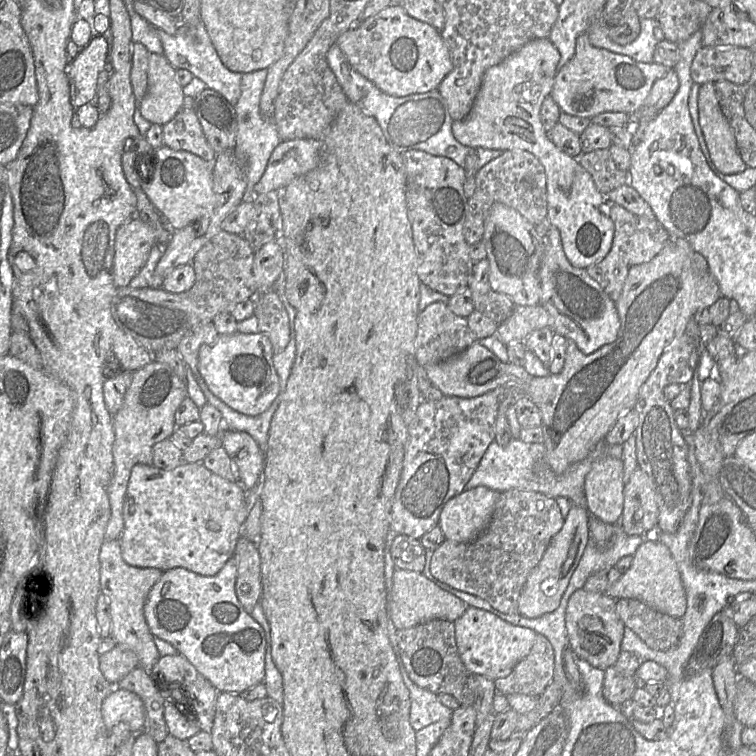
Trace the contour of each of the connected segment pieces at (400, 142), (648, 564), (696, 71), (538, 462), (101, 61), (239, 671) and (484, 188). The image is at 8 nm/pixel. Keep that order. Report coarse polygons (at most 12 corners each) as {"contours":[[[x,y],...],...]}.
{"contours":[[[337,44],[327,61],[349,102],[401,154],[422,150],[464,167],[476,150],[453,136],[438,90],[386,94]],[[654,536],[605,594],[682,618],[686,592],[669,549]],[[701,47],[690,68],[694,83],[746,82],[752,51]],[[512,438],[487,448],[464,491],[478,486],[566,497],[586,507],[595,462],[623,460],[623,445],[603,440],[556,475],[543,443]],[[108,42],[72,52],[68,77],[75,112],[95,97],[108,69]],[[233,556],[213,576],[163,571],[144,605],[220,693],[265,678],[265,632]],[[503,151],[477,171],[463,228],[482,241],[495,203],[534,226],[547,217],[546,173],[532,153]]]}

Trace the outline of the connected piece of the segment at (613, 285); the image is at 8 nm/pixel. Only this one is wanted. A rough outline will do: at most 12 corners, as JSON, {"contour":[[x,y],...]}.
{"contour":[[610,199],[609,253],[586,271],[615,302],[671,235]]}

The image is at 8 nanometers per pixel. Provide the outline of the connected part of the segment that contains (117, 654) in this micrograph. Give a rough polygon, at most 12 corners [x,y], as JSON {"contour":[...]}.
{"contour":[[116,645],[100,655],[100,669],[114,685],[138,666],[138,656]]}

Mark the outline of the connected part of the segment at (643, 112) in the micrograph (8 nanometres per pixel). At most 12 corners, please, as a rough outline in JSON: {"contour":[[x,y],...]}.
{"contour":[[674,69],[657,79],[642,107],[631,116],[655,117],[679,88]]}

